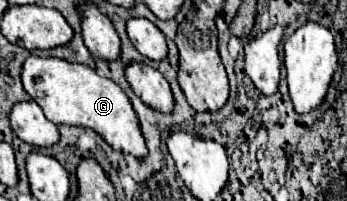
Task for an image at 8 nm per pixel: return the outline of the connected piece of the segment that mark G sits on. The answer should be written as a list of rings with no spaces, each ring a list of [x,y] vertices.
[[[29,56],[21,68],[21,82],[25,92],[41,106],[47,120],[53,124],[87,126],[99,132],[115,150],[133,154],[137,158],[147,154],[147,146],[139,130],[139,120],[129,98],[113,80],[99,76],[95,68],[63,58]]]

